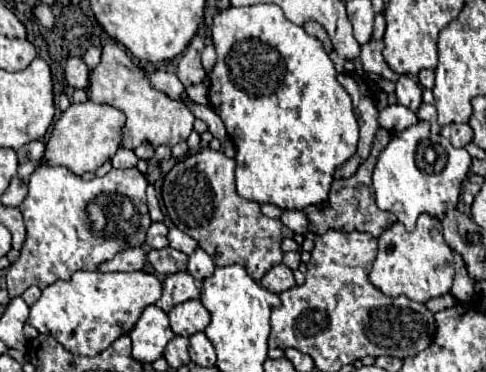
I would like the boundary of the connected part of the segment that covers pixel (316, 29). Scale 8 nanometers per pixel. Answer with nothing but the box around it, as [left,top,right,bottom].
[304,22,332,54]

